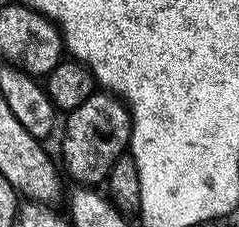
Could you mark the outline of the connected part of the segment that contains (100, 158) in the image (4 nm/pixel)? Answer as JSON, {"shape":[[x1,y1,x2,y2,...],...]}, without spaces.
{"shape":[[96,90,89,99,81,102,81,106,77,106,77,110,66,113,64,122,61,124,61,132,63,128,63,164,61,160,61,168,64,173,67,172,75,179,74,183,79,186,99,186,104,183,109,174,109,170,113,166,113,162,117,162,117,158,121,158,128,151,131,142,131,112,127,109,127,105,117,96,112,96,109,92]]}

